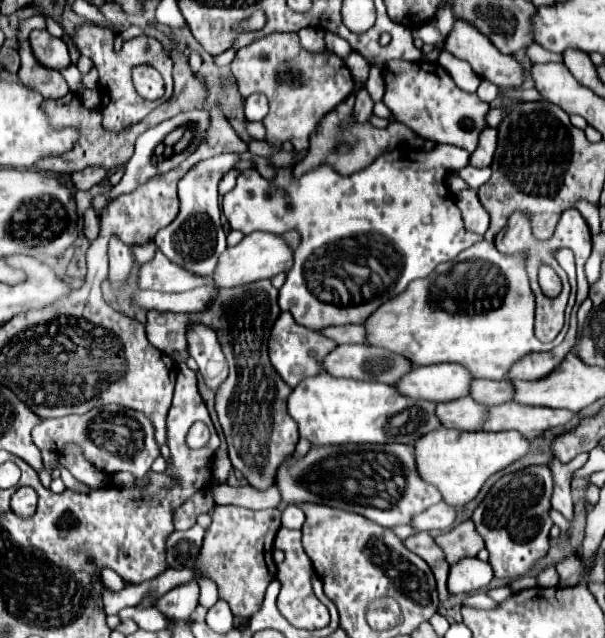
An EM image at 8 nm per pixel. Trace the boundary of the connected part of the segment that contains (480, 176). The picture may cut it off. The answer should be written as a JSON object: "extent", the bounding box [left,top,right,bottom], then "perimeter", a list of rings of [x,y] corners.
{"extent":[457,165,491,189],"perimeter":[[[469,165],[469,167],[461,169],[461,171],[457,171],[457,175],[463,177],[471,189],[479,189],[481,185],[485,185],[489,181],[491,171],[489,169],[477,169],[477,167]]]}

